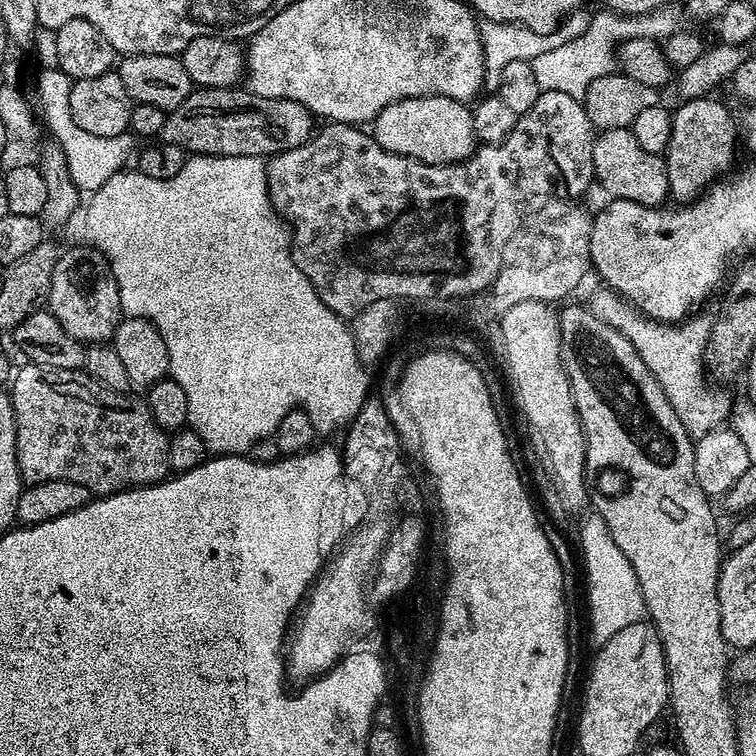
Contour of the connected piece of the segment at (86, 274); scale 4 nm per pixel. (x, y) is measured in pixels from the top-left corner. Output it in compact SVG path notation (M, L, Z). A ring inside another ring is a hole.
M91 246L72 248L69 252L61 251L54 266L46 308L54 314L54 318L58 318L58 322L62 322L62 326L75 340L88 346L111 341L121 322L122 313L118 282L106 257Z

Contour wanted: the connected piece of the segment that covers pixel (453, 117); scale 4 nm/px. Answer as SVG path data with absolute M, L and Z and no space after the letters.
M445 96L406 98L386 106L370 124L378 146L424 164L457 164L466 160L478 147L472 108L465 101Z

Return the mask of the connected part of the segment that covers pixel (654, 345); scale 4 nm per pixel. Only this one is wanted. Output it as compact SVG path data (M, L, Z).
M604 286L601 292L596 292L590 301L594 315L602 318L622 338L626 338L638 350L638 358L646 362L646 366L658 378L658 386L666 390L666 398L670 398L670 406L674 406L674 414L682 418L682 426L693 438L705 436L708 432L721 427L729 419L734 403L733 397L723 392L723 387L711 388L706 375L704 355L708 349L708 339L712 330L713 317L693 315L679 324L661 324L644 315L639 308L628 303L619 292Z

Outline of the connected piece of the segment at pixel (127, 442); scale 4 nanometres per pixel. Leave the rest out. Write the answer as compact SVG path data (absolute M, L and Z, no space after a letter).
M29 363L25 368L17 367L10 381L10 395L12 405L14 406L14 418L16 419L16 461L20 471L20 479L25 485L41 484L42 482L78 482L78 486L86 486L86 490L92 492L93 497L109 496L115 492L125 492L131 488L145 488L147 484L158 484L161 480L167 480L170 475L168 466L168 441L169 433L154 422L154 418L148 409L147 399L140 400L136 394L125 394L115 392L106 386L102 386L96 380L93 380L87 372L77 370L58 370L57 368L44 368L40 364Z

